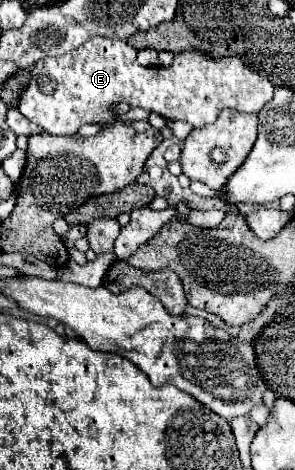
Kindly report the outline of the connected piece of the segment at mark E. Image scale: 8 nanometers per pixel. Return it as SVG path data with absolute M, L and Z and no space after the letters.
M94 37L94 39L86 41L86 43L80 45L78 49L74 49L74 51L62 55L62 57L50 57L50 59L38 61L38 63L32 67L30 85L28 85L28 89L22 93L18 109L20 109L20 113L22 113L24 117L28 117L28 119L34 121L36 125L40 125L46 133L52 133L52 135L74 135L74 133L78 131L78 127L84 125L84 123L100 123L100 125L104 125L104 123L112 121L112 119L114 119L112 107L118 105L118 103L128 103L128 105L132 105L132 107L144 107L144 109L148 109L148 111L152 111L152 113L158 113L158 115L162 115L162 117L166 117L166 119L172 119L172 121L188 121L188 123L192 123L194 127L204 127L204 125L214 123L214 121L218 119L220 111L224 111L224 109L232 109L232 111L238 111L238 113L260 113L260 107L264 107L264 105L272 99L272 95L274 95L274 85L272 85L266 77L258 75L256 71L252 71L252 69L248 69L244 63L240 63L240 57L210 59L210 57L204 57L204 53L200 53L200 51L184 51L184 53L178 53L178 55L174 57L172 67L168 67L168 69L166 69L166 67L142 67L142 65L136 61L136 49L132 49L128 43L124 43L124 41L120 41L120 39Z

